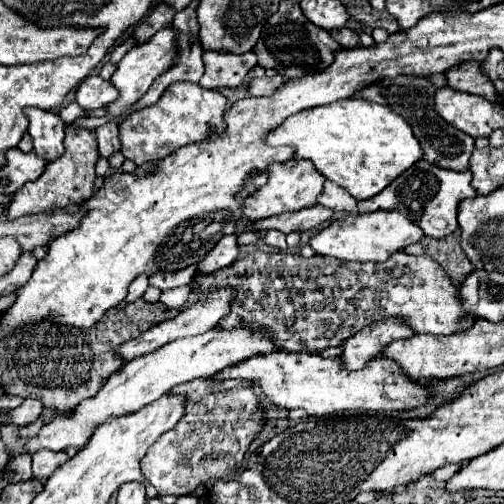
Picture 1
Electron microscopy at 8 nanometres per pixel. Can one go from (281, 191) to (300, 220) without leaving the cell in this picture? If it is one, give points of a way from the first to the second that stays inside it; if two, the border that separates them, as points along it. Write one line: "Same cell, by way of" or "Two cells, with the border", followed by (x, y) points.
Two cells, with the border (253, 222), (286, 212), (300, 211), (317, 204)

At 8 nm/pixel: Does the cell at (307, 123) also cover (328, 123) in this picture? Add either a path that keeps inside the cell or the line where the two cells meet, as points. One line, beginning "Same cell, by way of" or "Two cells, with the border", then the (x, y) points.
Same cell, by way of (317, 126)

